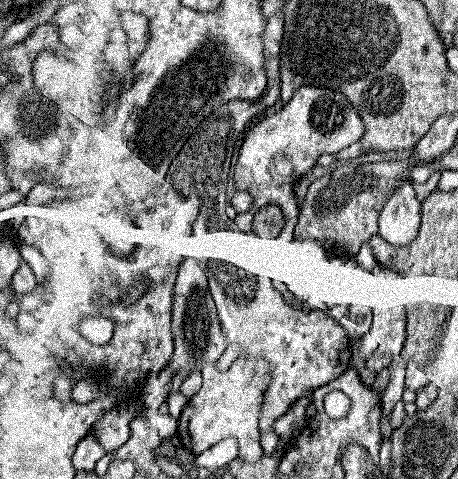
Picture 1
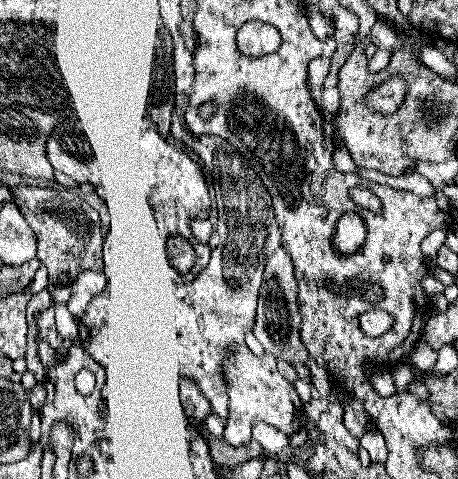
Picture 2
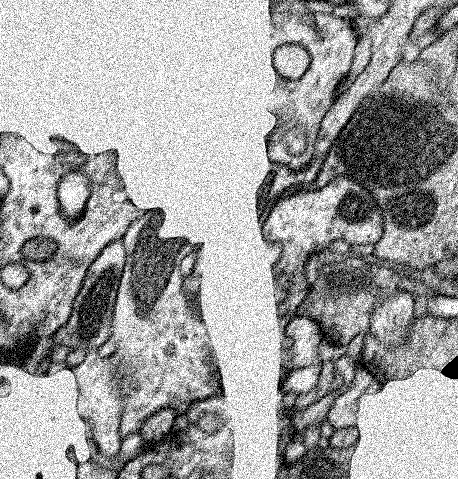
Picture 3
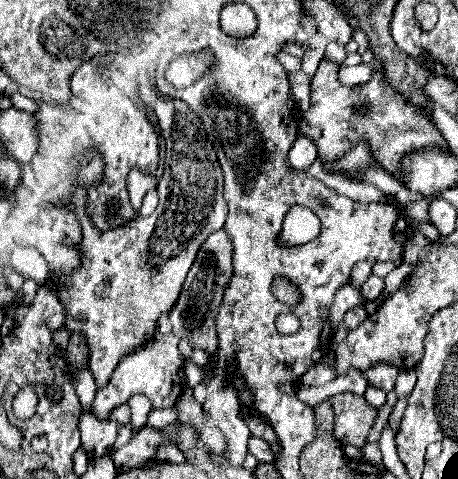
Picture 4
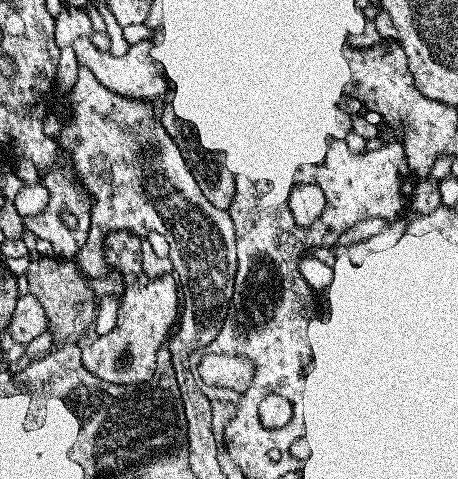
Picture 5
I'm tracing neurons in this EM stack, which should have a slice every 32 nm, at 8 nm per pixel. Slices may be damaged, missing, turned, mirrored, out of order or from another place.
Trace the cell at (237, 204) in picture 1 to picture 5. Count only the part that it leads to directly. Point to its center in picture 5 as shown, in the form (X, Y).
(151, 264)

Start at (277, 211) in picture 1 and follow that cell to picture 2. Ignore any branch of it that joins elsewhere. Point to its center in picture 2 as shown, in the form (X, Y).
(180, 256)

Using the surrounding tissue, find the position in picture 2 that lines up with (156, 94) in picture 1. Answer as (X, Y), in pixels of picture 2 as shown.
(291, 135)

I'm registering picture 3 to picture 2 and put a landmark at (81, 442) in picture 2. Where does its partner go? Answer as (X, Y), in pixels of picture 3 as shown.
(185, 478)

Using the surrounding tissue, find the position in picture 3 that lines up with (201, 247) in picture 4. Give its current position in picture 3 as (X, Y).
(123, 267)

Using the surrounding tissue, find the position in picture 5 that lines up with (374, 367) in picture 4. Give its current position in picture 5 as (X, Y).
(357, 48)

